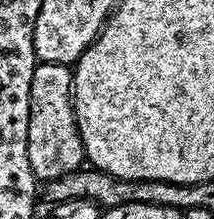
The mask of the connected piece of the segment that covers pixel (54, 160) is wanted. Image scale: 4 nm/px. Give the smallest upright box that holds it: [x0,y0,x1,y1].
[28,61,84,183]

